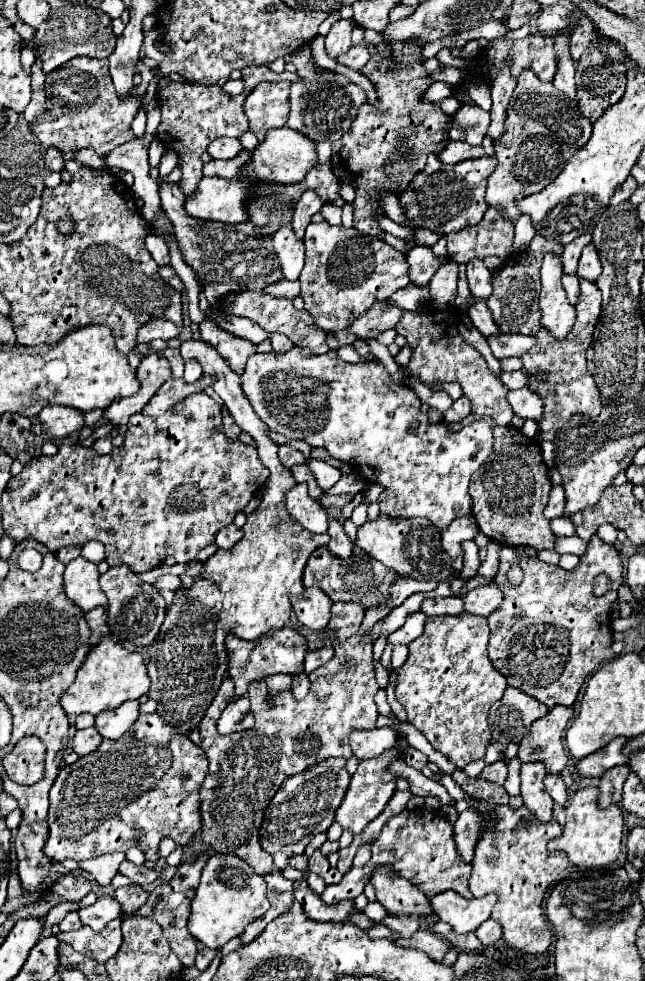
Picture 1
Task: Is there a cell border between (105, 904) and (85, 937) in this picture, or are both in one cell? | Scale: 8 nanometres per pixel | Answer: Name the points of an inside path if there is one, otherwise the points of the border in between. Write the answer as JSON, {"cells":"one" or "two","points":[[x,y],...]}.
{"cells":"two","points":[[84,925],[90,926],[96,931],[103,931],[111,920],[122,918]]}

